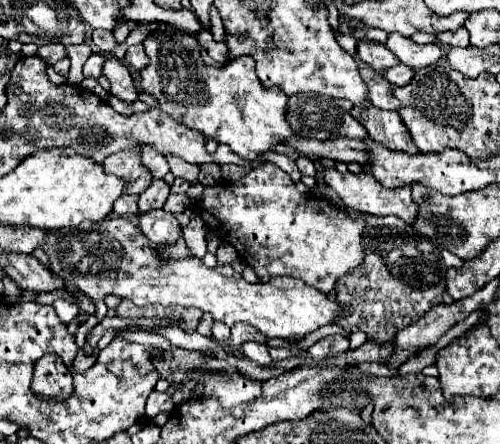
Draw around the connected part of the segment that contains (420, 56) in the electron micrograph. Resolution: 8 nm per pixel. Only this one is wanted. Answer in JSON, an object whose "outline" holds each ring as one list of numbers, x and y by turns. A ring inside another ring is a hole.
{"outline":[[390,33,386,47,400,59,400,63,404,63,412,69,428,67,442,57,442,49,436,43,418,45,410,37,404,37,400,33]]}

